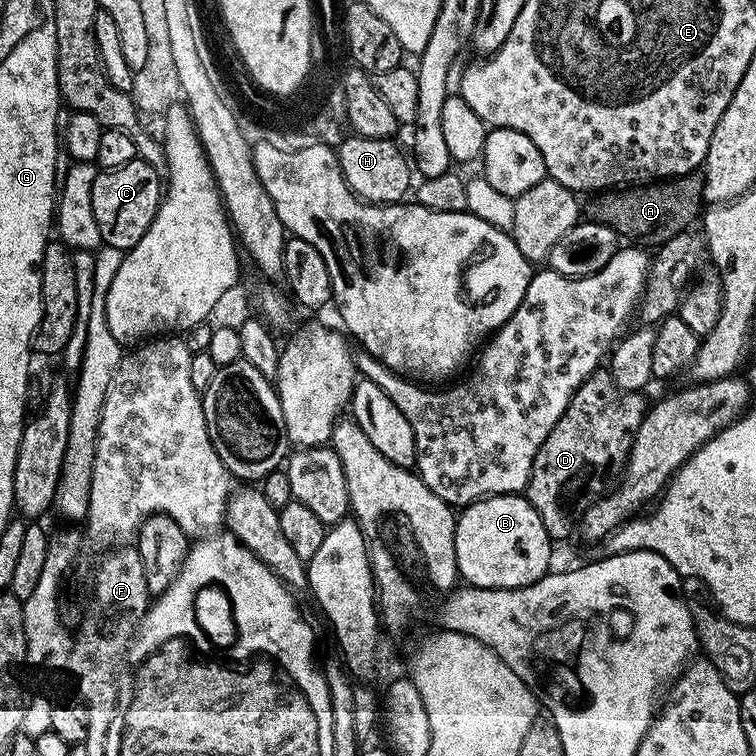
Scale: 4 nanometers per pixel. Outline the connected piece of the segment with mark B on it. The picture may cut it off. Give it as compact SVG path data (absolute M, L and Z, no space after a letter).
M517 494L515 496L488 496L484 500L475 500L474 503L467 505L456 517L456 570L461 577L464 576L469 585L484 588L518 588L530 586L538 582L543 576L550 572L548 563L552 560L553 541L550 539L546 526L542 526L542 518L538 518L538 510L529 502L527 495Z

